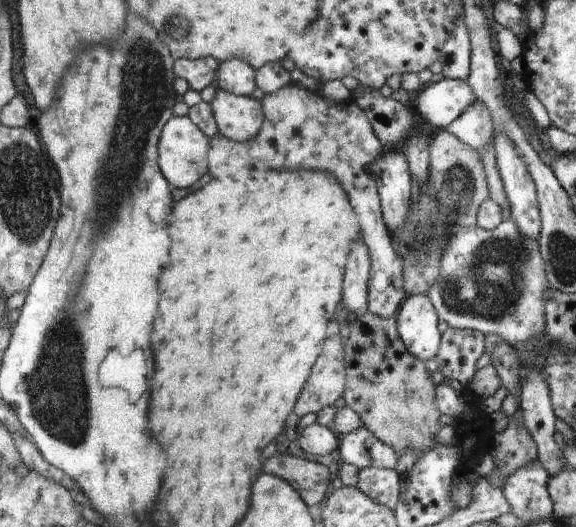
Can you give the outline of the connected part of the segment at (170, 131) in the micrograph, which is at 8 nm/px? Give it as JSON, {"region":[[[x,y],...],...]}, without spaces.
{"region":[[[187,115],[182,118],[173,116],[165,123],[163,134],[160,135],[159,163],[161,172],[169,179],[169,184],[173,184],[175,188],[193,186],[199,178],[209,173],[208,153],[208,137],[187,118]]]}

